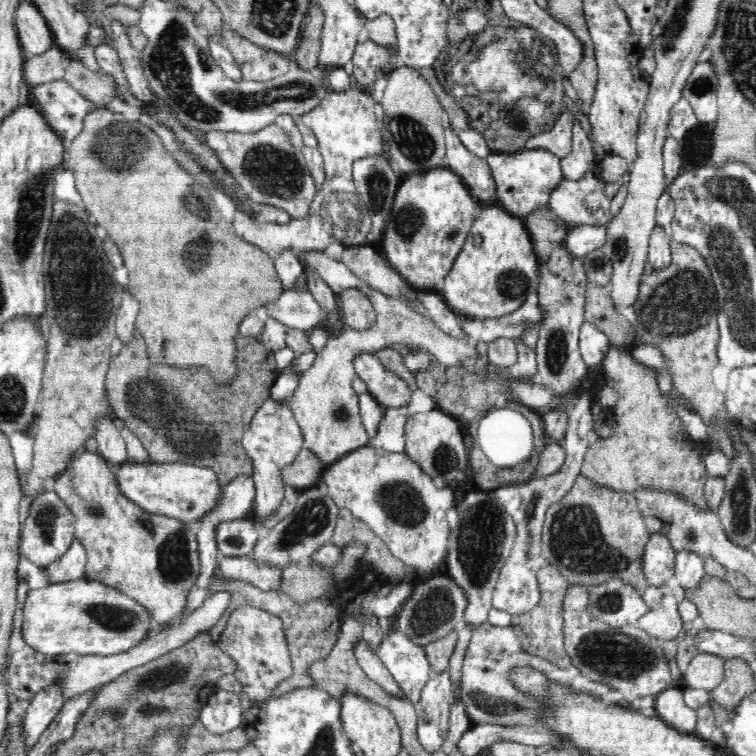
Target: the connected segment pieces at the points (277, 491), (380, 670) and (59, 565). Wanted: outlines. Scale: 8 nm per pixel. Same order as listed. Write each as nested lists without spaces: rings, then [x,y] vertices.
[[[270,396],[254,414],[250,425],[243,434],[241,443],[253,464],[253,479],[256,495],[254,498],[254,515],[251,518],[262,522],[266,517],[273,515],[285,498],[286,485],[280,479],[280,472],[286,465],[292,464],[303,448],[303,436],[291,412],[288,402],[273,400]]]
[[[364,640],[354,646],[354,655],[356,655],[358,664],[366,675],[380,685],[388,694],[393,694],[398,698],[406,698],[404,689],[392,678],[390,671],[386,670],[386,666],[380,661],[380,657],[364,643]]]
[[[76,540],[68,547],[68,550],[52,564],[45,566],[43,574],[47,574],[51,581],[62,583],[65,581],[78,580],[85,576],[86,551]]]

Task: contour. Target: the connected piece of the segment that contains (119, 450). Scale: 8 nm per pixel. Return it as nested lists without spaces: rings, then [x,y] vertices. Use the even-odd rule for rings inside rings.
[[[104,416],[96,424],[97,452],[113,464],[127,464],[127,448],[125,440],[122,438],[121,431],[116,428],[113,416]]]

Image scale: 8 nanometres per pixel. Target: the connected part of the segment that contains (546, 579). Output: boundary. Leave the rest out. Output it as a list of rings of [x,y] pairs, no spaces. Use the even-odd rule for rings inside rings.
[[[546,563],[539,568],[537,572],[537,583],[541,597],[539,603],[533,606],[529,611],[522,614],[513,615],[511,617],[511,627],[516,630],[516,636],[520,640],[520,645],[524,647],[524,651],[530,655],[536,655],[542,659],[550,661],[550,663],[566,668],[571,664],[570,657],[564,649],[564,634],[562,630],[562,618],[564,618],[564,596],[566,596],[569,582],[564,575],[552,564]]]

